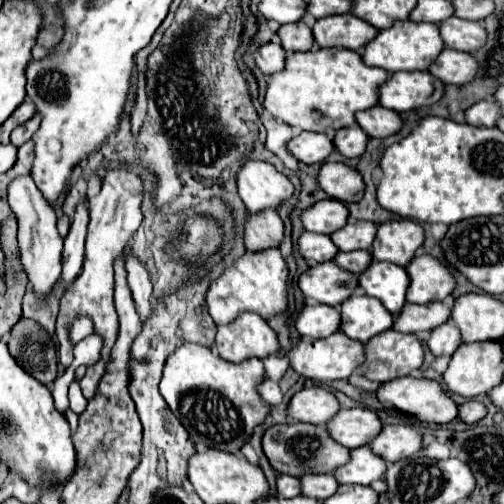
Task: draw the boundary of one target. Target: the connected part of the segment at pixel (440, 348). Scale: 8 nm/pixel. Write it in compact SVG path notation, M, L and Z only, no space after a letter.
M452 322L434 328L428 338L428 348L432 350L434 356L452 356L460 344L462 344L460 330L456 330Z

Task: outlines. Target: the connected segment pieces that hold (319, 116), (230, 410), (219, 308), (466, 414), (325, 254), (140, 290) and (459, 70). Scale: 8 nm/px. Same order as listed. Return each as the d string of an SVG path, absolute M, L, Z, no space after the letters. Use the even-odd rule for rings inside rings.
M320 48L310 52L292 52L286 58L286 68L278 74L270 76L264 108L274 114L278 120L284 120L290 126L296 126L300 130L312 130L312 132L326 132L328 128L340 130L356 124L354 114L358 110L368 110L378 104L378 86L382 86L388 80L386 70L372 70L370 66L364 66L364 60L358 52L346 50L346 48Z
M184 344L168 358L160 382L160 394L188 430L194 444L236 454L248 442L252 430L260 426L270 412L270 404L258 394L262 380L264 364L258 358L232 364L214 356L206 346Z
M264 250L264 252L246 252L234 266L226 268L224 274L210 284L206 294L208 312L216 324L234 322L236 316L244 312L254 312L260 318L268 320L272 316L284 314L288 310L288 266L280 256L280 250Z
M470 400L470 402L462 404L458 410L460 410L460 412L458 412L458 420L466 422L466 424L476 424L476 422L482 420L482 418L486 416L486 412L488 412L486 406L484 406L482 402L478 402L478 400Z
M304 232L300 236L298 244L300 244L300 254L306 258L308 264L318 264L318 262L332 260L338 254L336 244L326 234Z
M128 254L128 258L126 258L126 270L128 270L128 286L130 286L130 292L134 298L136 312L140 316L140 322L144 324L152 314L152 300L150 300L152 282L150 282L150 276L148 276L144 264L138 262L138 258L132 254Z
M444 48L436 62L430 66L430 72L444 84L464 86L472 82L472 74L476 74L476 58L468 52Z

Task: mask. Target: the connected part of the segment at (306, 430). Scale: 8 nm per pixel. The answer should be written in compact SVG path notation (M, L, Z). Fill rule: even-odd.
M292 422L292 424L276 424L266 430L262 438L264 454L268 456L272 468L276 472L284 472L290 476L304 476L308 472L312 474L332 474L336 466L342 466L350 458L350 450L340 446L326 430L326 426L314 426L304 422Z

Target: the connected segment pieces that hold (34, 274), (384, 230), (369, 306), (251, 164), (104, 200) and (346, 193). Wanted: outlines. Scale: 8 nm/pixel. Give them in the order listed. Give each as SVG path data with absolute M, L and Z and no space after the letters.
M20 176L8 186L8 202L18 216L18 248L22 266L28 274L28 284L38 298L46 298L58 282L62 270L62 236L56 230L56 214L30 176Z
M388 220L378 226L372 244L374 260L386 260L398 266L410 264L416 250L424 244L424 230L414 220Z
M358 294L348 298L340 306L340 314L342 314L342 332L348 338L360 340L362 344L368 342L368 338L384 330L390 330L394 324L392 314L388 314L388 310L384 310L384 306L376 302L376 298Z
M248 160L238 172L238 194L250 214L278 208L294 194L292 182L266 162Z
M114 168L108 170L104 180L102 180L102 190L100 194L96 194L94 198L88 200L88 208L90 208L90 224L88 224L88 238L86 238L86 262L82 268L82 274L76 278L76 282L72 284L72 290L66 290L66 294L60 300L60 314L58 314L58 322L56 322L56 336L60 342L58 348L58 358L64 366L70 366L72 362L72 344L68 340L68 326L72 322L72 318L88 314L94 320L94 328L96 334L100 334L104 338L104 348L102 348L102 358L98 364L88 366L86 376L80 380L80 388L84 392L86 398L92 398L98 382L106 370L106 362L110 358L110 348L116 342L118 336L118 314L114 310L114 270L112 270L112 262L116 256L120 256L124 252L124 248L128 246L130 238L136 234L140 222L142 222L142 178L138 174L134 174L128 168Z
M326 162L318 174L320 188L340 202L358 202L364 196L364 180L360 172L340 164L340 162Z

